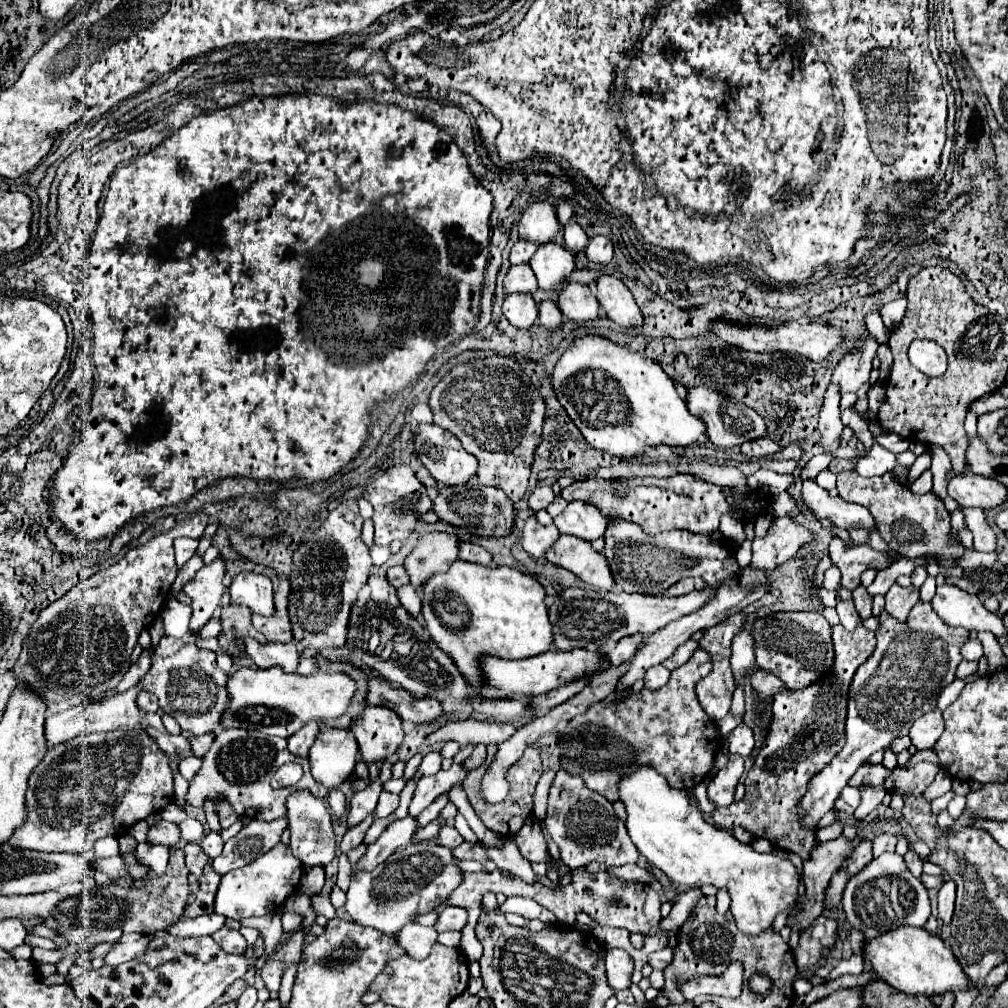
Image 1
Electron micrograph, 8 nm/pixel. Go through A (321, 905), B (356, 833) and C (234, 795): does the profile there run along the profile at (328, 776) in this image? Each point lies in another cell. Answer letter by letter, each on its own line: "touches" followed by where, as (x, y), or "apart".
A: apart
B: apart
C: touches (313, 776)

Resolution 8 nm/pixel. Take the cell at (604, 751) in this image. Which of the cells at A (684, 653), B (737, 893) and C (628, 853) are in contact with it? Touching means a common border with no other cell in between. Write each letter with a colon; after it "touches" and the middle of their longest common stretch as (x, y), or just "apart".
A: touches (686, 660)
B: touches (657, 772)
C: touches (587, 785)

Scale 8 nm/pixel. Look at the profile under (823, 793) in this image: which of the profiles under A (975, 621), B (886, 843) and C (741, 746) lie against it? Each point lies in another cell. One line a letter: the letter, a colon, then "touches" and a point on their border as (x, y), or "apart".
A: touches (945, 621)
B: apart
C: apart

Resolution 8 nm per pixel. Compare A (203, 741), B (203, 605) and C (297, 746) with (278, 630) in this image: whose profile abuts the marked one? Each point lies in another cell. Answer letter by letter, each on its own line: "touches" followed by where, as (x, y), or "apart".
A: apart
B: apart
C: apart

